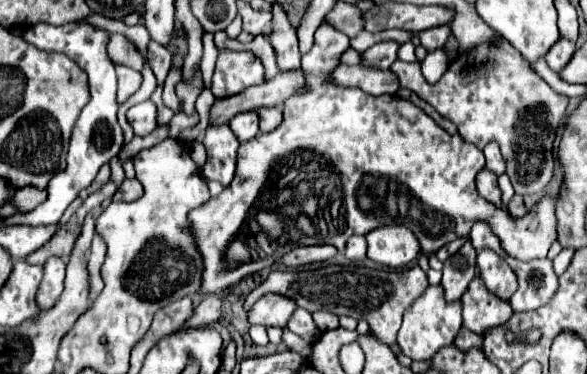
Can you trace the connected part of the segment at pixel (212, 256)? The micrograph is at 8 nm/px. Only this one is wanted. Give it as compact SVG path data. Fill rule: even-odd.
M331 24L317 28L313 48L301 56L309 90L285 102L283 124L277 130L241 142L231 184L219 196L189 212L197 246L205 260L201 292L221 292L245 276L273 266L271 228L253 228L253 222L247 222L249 202L253 206L267 190L271 170L299 150L311 150L323 156L337 174L343 190L343 230L339 234L331 234L331 226L319 230L317 244L333 244L343 252L353 234L367 234L387 224L403 224L415 232L423 244L423 252L435 252L459 236L469 236L475 218L483 218L513 258L533 260L547 256L551 244L557 240L555 206L563 184L555 194L543 196L523 218L513 218L509 212L487 202L475 188L475 174L485 166L485 156L477 146L463 142L459 134L447 134L421 108L399 96L371 96L363 90L331 86L329 72L339 64L339 56L347 48L349 38L343 32ZM237 234L237 250L245 250L243 260L233 252Z

